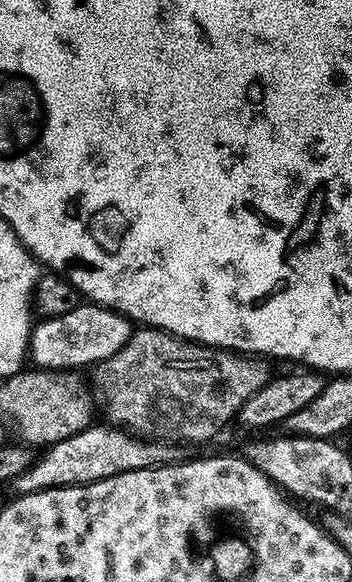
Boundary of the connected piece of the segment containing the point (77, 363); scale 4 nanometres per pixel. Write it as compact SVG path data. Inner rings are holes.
M84 302L68 314L45 319L33 327L30 360L37 369L91 369L116 354L130 340L133 331L133 321L127 316L115 312L112 308L102 308L99 304Z

